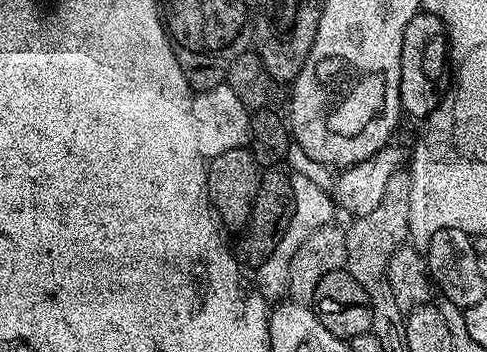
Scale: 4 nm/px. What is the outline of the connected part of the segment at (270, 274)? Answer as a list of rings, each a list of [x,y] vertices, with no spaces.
[[[298,174],[290,176],[293,192],[293,213],[285,221],[283,230],[275,239],[273,246],[269,249],[270,254],[266,260],[257,268],[254,285],[262,297],[268,302],[278,302],[287,297],[288,288],[288,270],[291,268],[292,256],[300,248],[305,238],[308,238],[312,231],[318,230],[320,226],[331,223],[335,217],[336,206],[331,195],[325,187],[318,184],[310,178]]]

